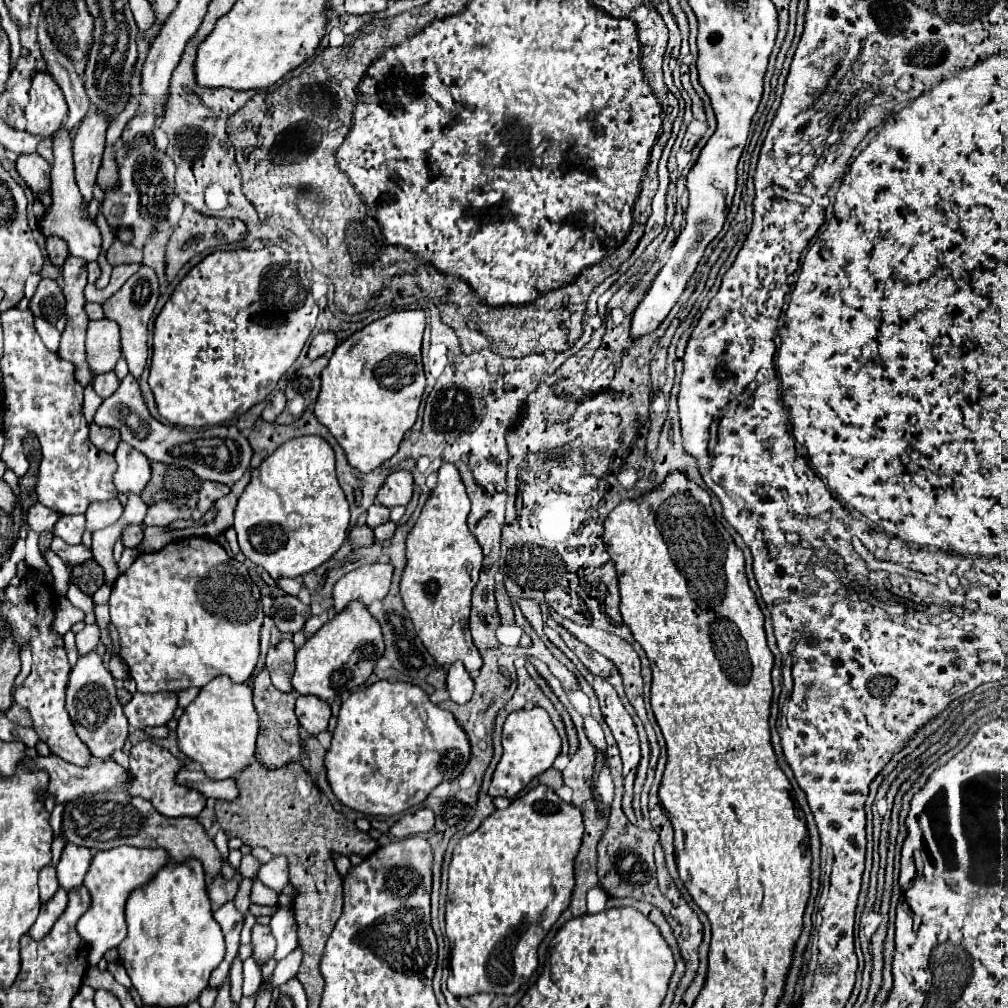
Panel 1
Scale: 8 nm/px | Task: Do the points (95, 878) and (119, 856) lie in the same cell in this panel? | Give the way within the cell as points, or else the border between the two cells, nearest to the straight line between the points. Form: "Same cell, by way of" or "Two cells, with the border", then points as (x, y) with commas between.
Same cell, by way of (109, 870)

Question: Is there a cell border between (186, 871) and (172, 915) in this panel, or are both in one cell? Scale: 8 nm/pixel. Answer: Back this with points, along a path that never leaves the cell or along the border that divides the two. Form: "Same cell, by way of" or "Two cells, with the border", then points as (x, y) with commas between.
Same cell, by way of (176, 918)

